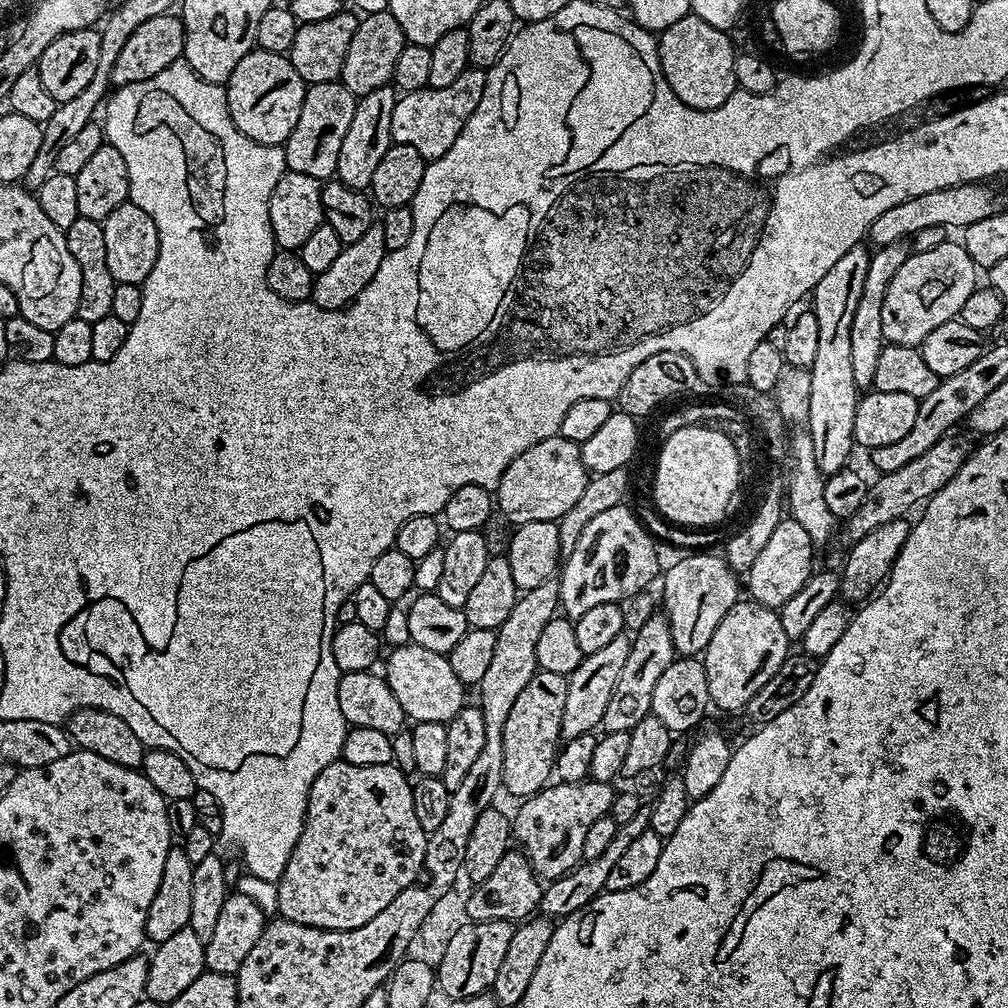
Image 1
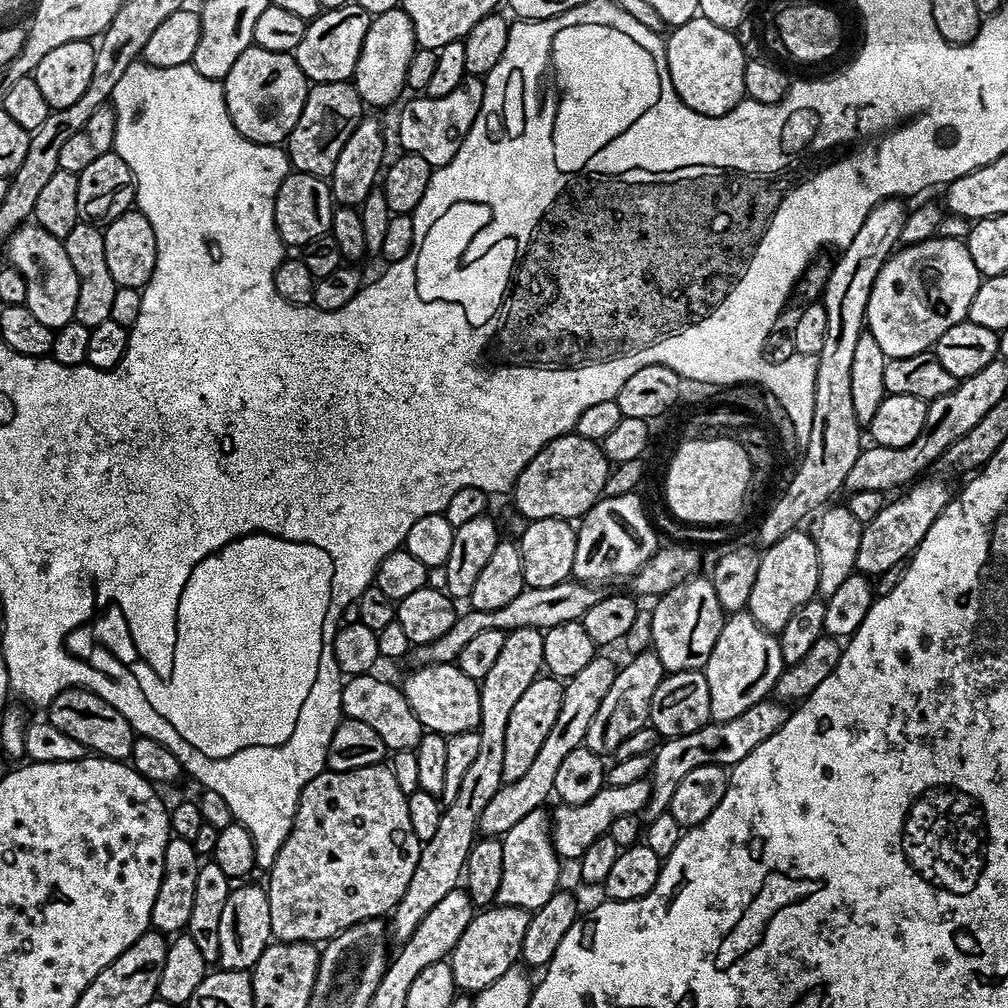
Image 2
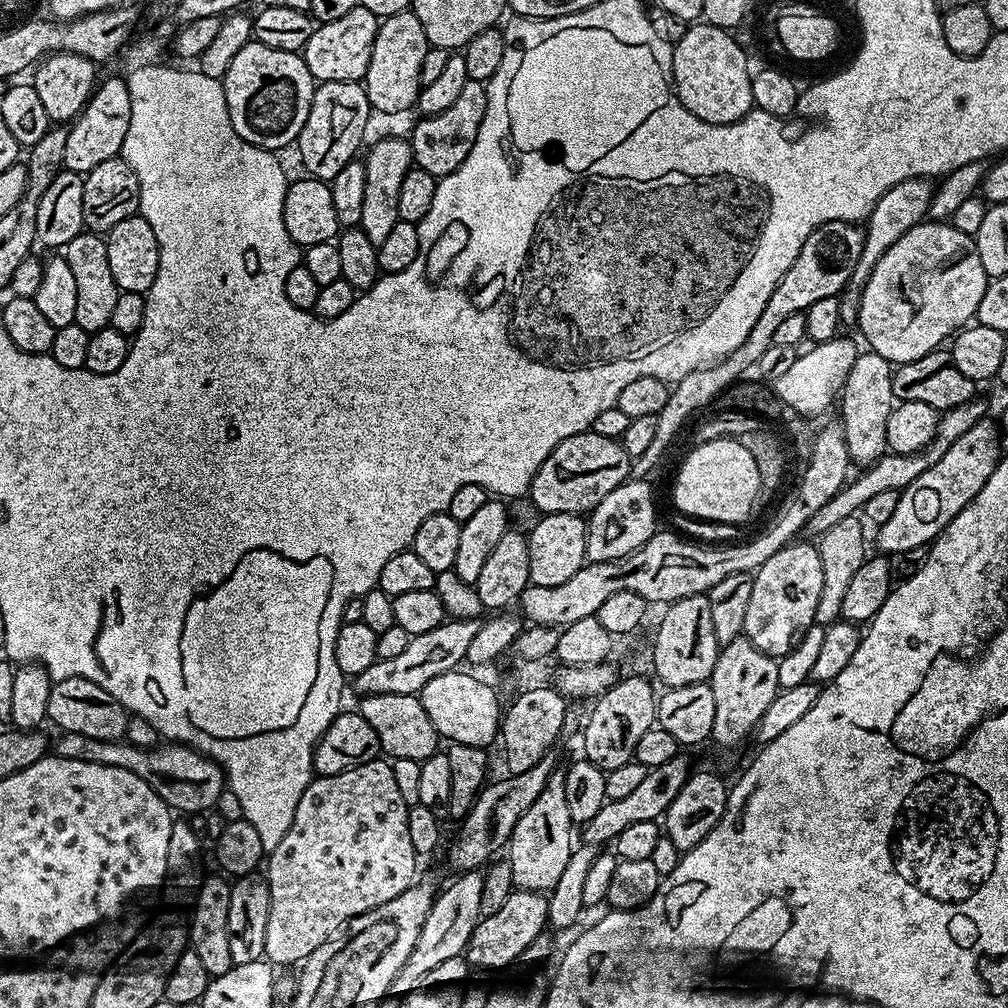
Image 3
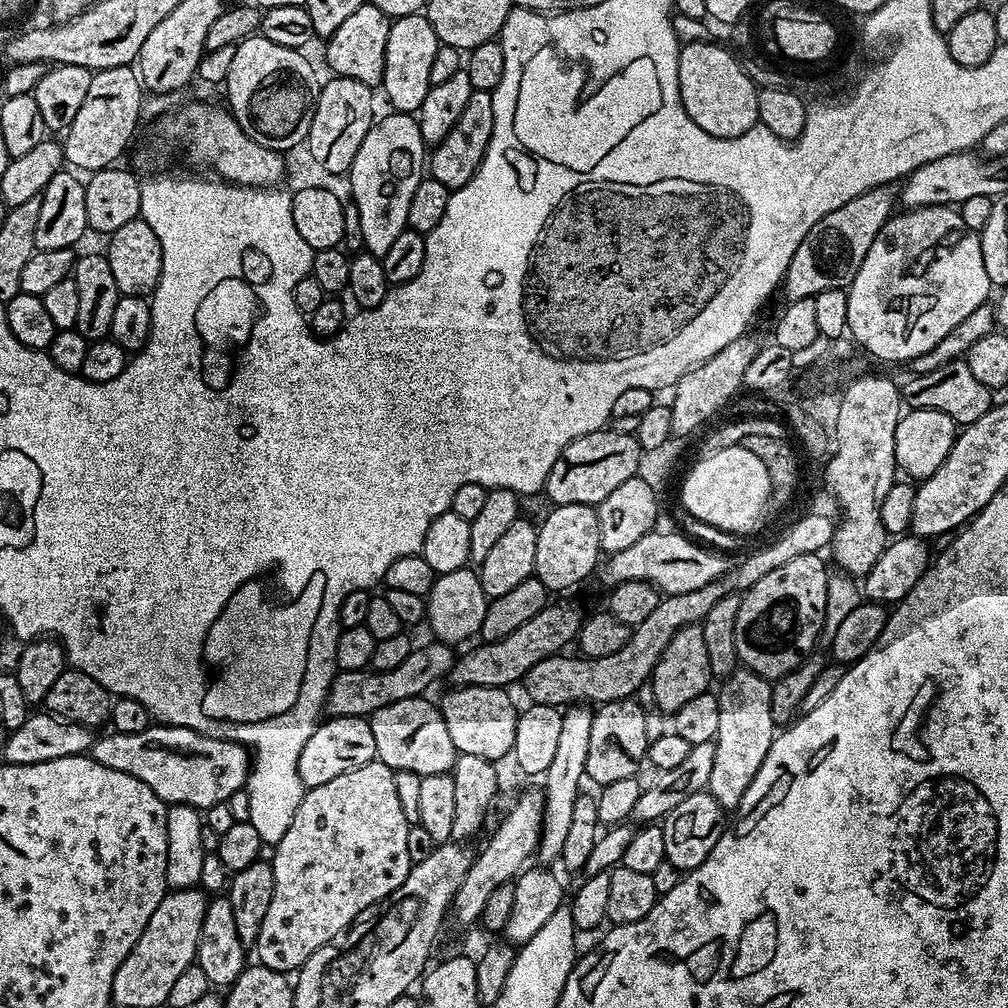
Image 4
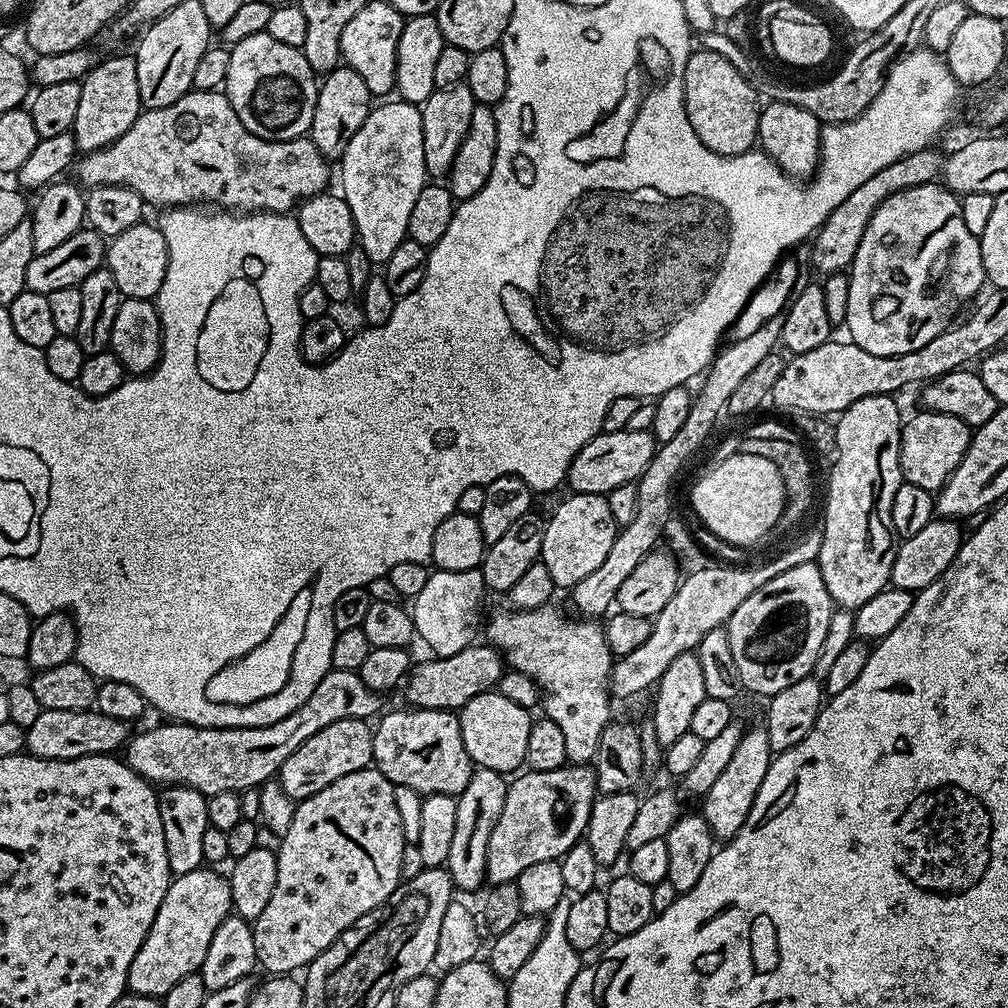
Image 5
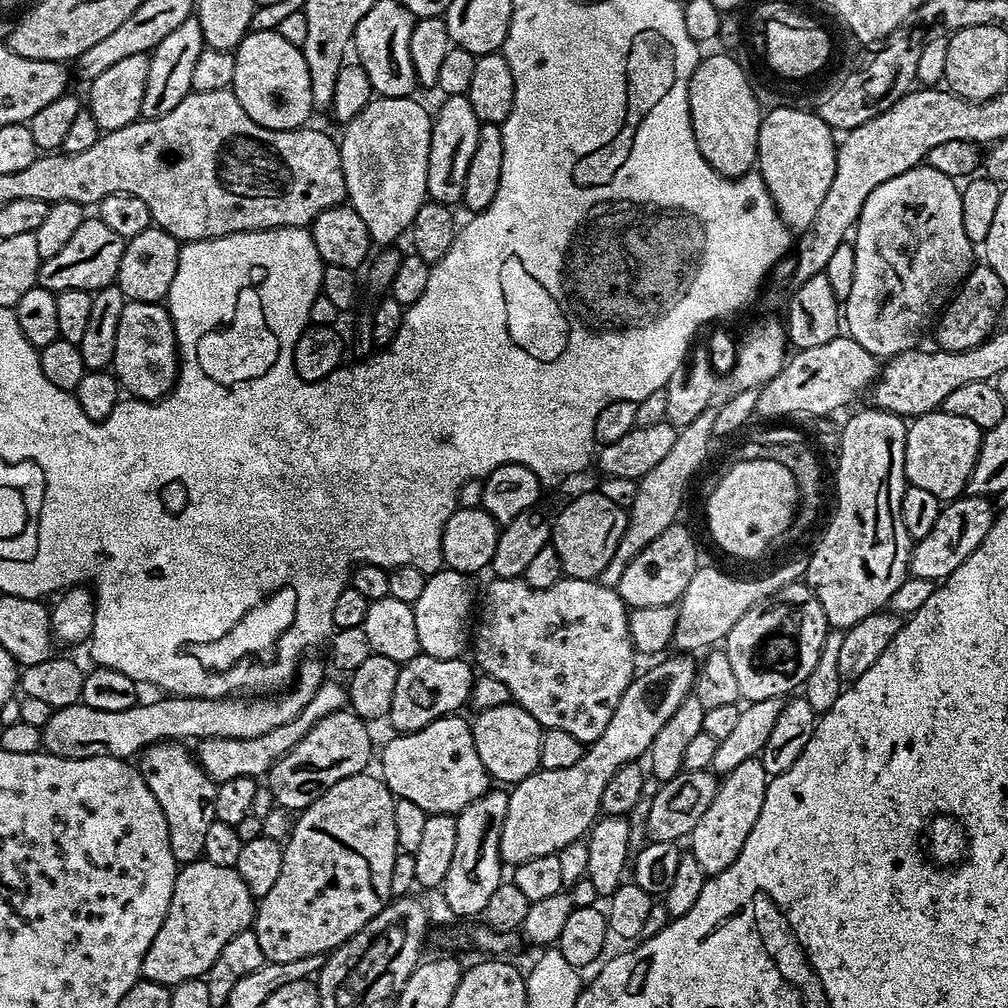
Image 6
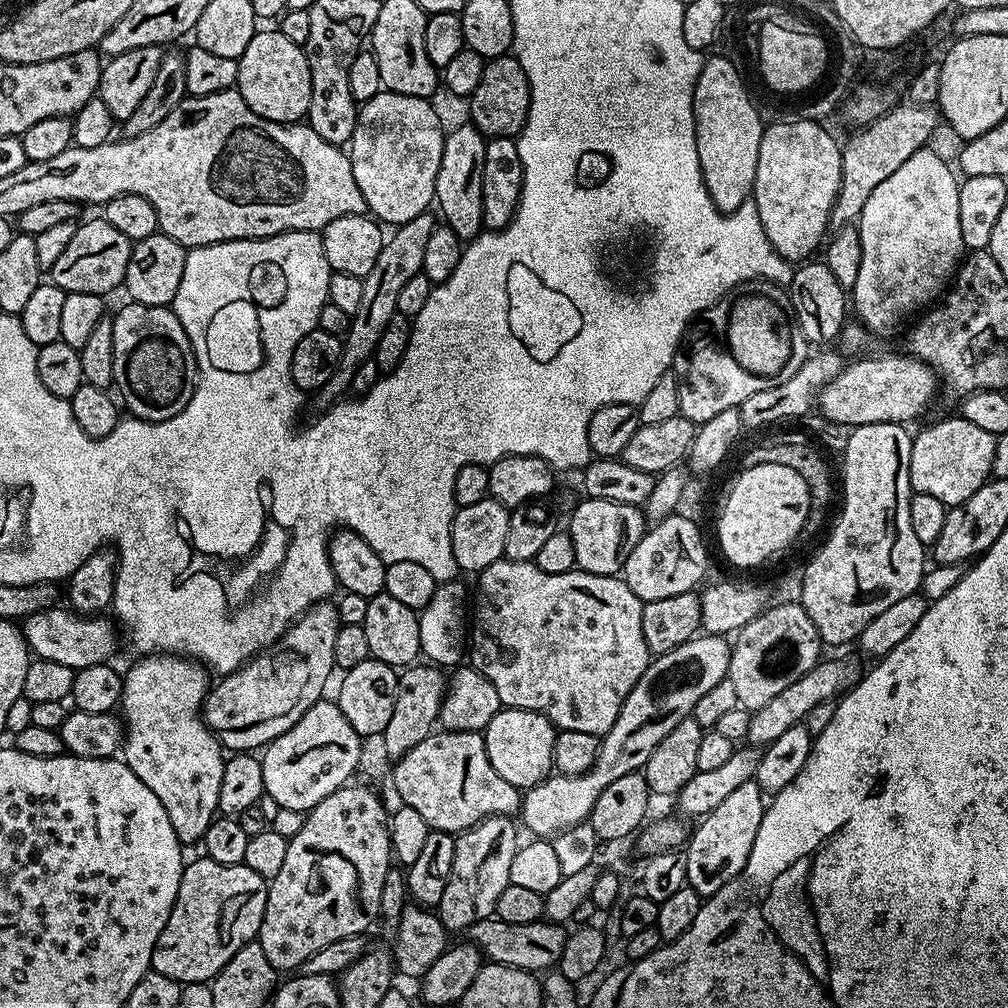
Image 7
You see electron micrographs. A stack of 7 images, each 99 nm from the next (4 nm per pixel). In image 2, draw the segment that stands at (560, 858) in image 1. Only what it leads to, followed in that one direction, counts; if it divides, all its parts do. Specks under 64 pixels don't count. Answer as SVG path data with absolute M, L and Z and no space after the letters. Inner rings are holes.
M645 778L638 782L626 782L626 786L608 784L602 790L598 790L598 794L594 794L594 798L590 798L590 802L561 803L560 809L556 813L553 811L550 816L552 845L556 847L556 853L560 855L561 861L579 861L580 855L586 850L586 846L590 846L590 842L594 842L600 836L608 835L614 818L639 814L646 806L646 802L650 802L651 790L652 781Z

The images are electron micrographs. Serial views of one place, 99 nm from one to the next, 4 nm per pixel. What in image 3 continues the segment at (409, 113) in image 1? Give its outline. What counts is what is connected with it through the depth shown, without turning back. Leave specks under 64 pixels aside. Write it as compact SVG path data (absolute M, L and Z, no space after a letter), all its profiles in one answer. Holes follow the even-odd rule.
M467 80L458 96L458 102L441 116L417 119L416 129L410 135L415 167L426 170L434 177L449 176L466 162L478 132L486 118L488 85L482 80Z

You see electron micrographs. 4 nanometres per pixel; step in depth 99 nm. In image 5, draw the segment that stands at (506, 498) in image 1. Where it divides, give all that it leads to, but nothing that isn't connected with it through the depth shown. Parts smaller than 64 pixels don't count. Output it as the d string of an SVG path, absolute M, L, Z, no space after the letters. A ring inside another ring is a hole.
M624 428L621 432L606 432L601 430L597 436L590 438L568 467L566 484L572 492L582 494L598 494L603 496L614 491L618 486L639 481L640 476L648 468L648 463L656 456L658 441L651 431L630 430Z

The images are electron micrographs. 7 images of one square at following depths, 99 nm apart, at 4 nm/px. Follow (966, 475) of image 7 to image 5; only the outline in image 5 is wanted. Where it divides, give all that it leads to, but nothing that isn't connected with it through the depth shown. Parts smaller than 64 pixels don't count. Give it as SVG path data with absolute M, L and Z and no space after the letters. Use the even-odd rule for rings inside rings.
M920 410L917 416L903 421L900 430L900 471L903 479L914 486L922 486L922 490L933 494L943 488L950 474L962 462L972 440L972 432L968 425L958 418Z

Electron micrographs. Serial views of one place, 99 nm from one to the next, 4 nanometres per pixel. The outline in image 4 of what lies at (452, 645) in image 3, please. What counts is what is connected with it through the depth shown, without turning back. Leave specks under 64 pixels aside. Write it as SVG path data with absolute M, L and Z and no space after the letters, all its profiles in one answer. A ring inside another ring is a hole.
M433 642L425 648L413 647L412 653L394 670L378 672L365 670L363 672L337 671L332 678L332 684L328 687L326 712L329 717L334 716L362 716L371 717L372 713L382 710L382 706L390 706L390 702L402 702L406 698L424 696L427 688L435 680L440 680L449 675L454 663L453 650L447 643Z

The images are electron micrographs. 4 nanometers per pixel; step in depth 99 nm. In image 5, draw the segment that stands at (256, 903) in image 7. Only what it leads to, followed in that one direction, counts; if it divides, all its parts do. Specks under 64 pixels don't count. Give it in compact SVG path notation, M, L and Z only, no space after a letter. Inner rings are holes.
M201 866L169 883L166 898L162 898L162 906L158 906L158 914L154 914L154 922L138 954L134 954L134 962L130 962L127 991L163 998L186 975L199 973L214 930L218 930L233 911L228 877L216 872L211 867Z

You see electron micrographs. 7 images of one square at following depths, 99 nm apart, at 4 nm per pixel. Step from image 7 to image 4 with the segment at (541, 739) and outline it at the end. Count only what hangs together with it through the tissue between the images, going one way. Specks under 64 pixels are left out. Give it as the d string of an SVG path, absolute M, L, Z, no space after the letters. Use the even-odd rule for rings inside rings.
M465 684L456 686L444 696L444 701L439 701L438 707L442 718L446 722L446 730L450 730L450 742L454 742L457 753L461 756L466 754L478 754L478 758L486 758L493 762L511 753L514 746L514 734L516 733L516 718L518 708L512 705L509 694L502 688L491 688L490 686L478 686L477 684Z

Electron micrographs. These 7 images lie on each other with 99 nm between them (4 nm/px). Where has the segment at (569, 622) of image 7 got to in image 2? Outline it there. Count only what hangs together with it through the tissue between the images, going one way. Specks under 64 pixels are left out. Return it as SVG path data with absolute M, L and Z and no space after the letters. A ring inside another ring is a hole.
M544 808L530 810L530 814L526 814L518 826L510 826L502 838L502 884L498 886L495 903L529 910L546 906L546 902L550 902L550 898L561 887L560 867L560 855L552 845L549 813Z

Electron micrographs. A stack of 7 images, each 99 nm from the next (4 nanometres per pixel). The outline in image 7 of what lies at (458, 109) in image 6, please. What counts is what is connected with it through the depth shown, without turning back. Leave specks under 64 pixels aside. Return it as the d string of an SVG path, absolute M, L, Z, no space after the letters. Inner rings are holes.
M464 122L453 132L449 131L442 146L442 162L438 162L435 207L440 207L439 215L444 215L443 223L462 242L475 240L482 231L482 162L486 137L471 122Z

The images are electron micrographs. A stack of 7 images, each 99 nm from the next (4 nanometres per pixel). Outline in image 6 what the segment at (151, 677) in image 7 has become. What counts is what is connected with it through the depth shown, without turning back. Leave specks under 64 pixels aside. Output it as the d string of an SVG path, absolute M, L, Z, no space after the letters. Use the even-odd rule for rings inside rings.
M161 742L143 749L138 760L140 777L150 786L150 794L158 798L170 834L170 850L177 865L191 864L204 855L203 842L206 830L216 819L215 792L217 781L205 774L199 759L194 758L180 742ZM140 763L140 764L139 764Z

